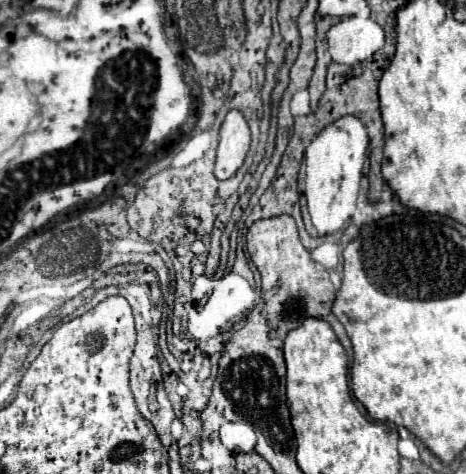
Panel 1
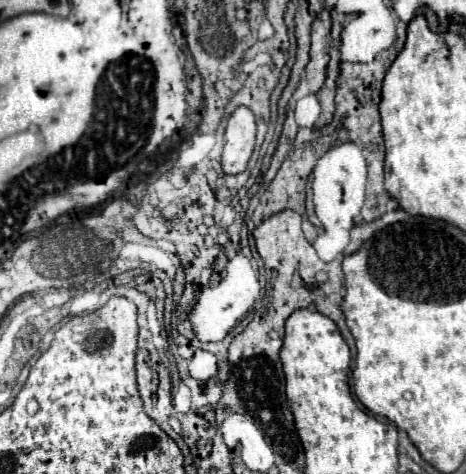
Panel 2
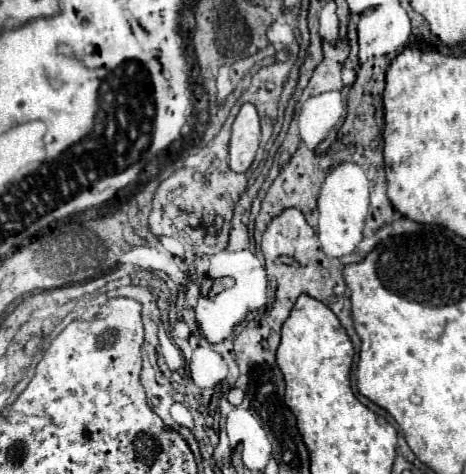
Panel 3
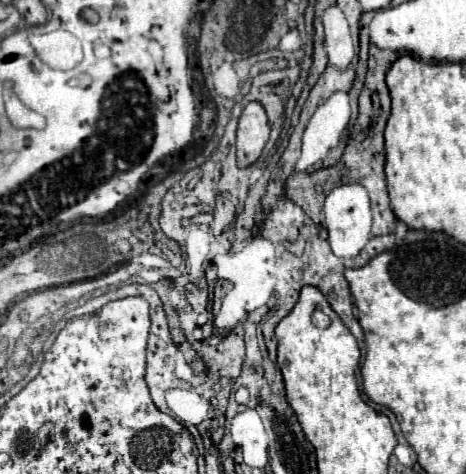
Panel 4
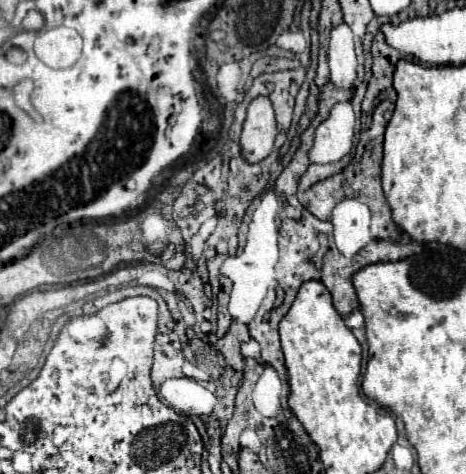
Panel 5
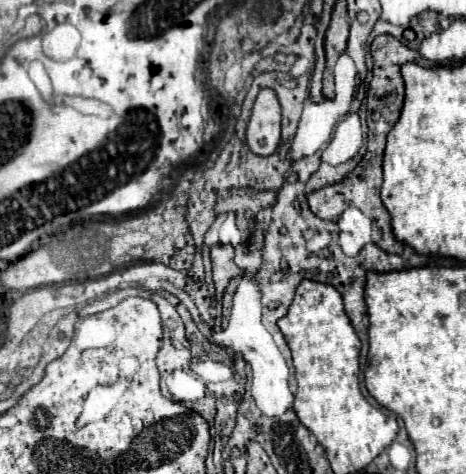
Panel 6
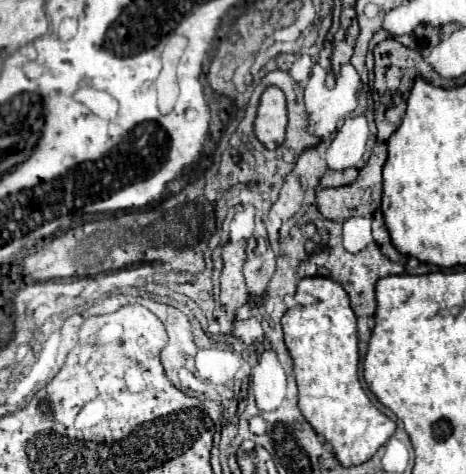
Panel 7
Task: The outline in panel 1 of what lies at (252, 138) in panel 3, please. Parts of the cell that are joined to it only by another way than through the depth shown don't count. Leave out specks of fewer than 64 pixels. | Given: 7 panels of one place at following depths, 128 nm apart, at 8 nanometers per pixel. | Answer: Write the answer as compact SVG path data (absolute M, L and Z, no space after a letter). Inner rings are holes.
M230 110L220 128L214 176L218 180L232 178L236 174L236 170L242 166L248 148L250 148L248 124L238 110Z

